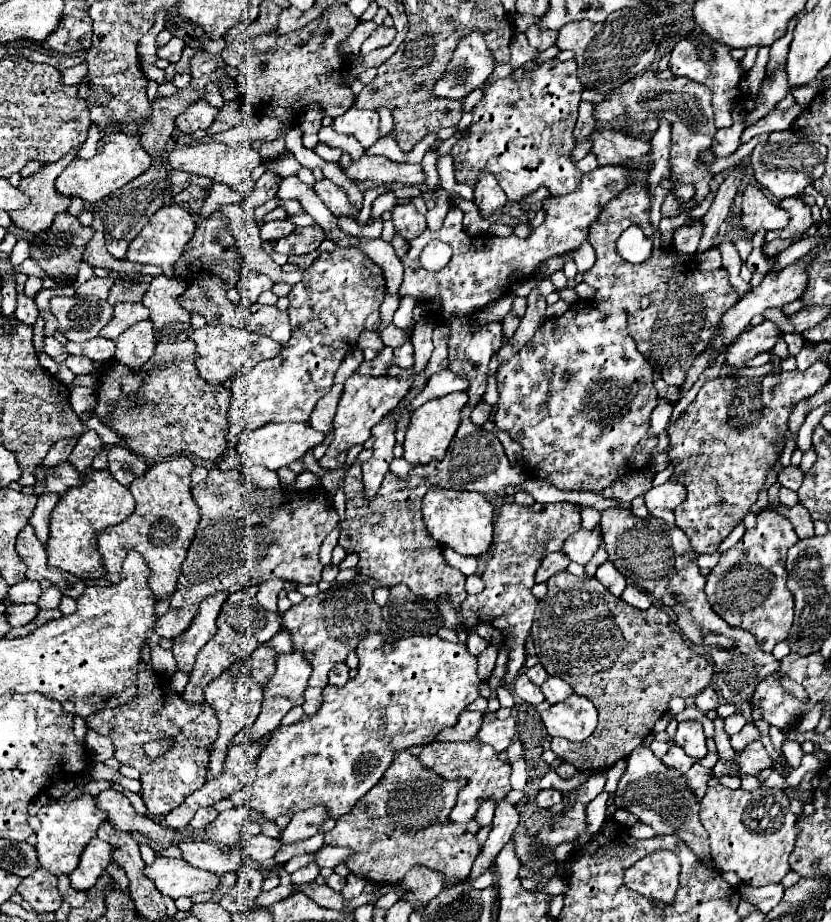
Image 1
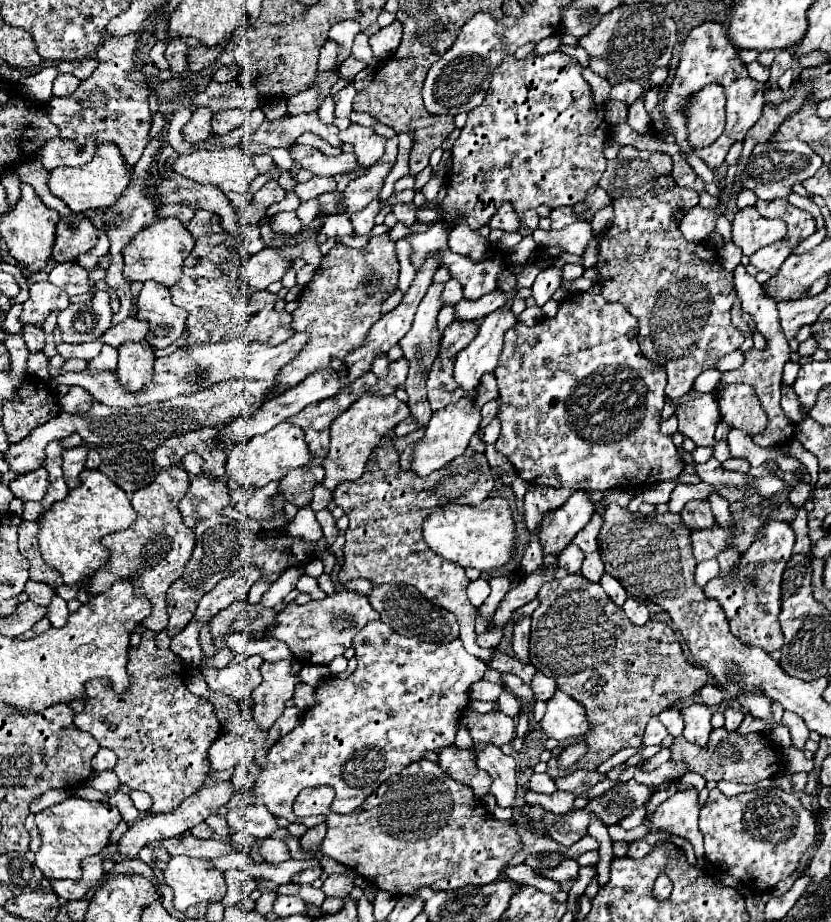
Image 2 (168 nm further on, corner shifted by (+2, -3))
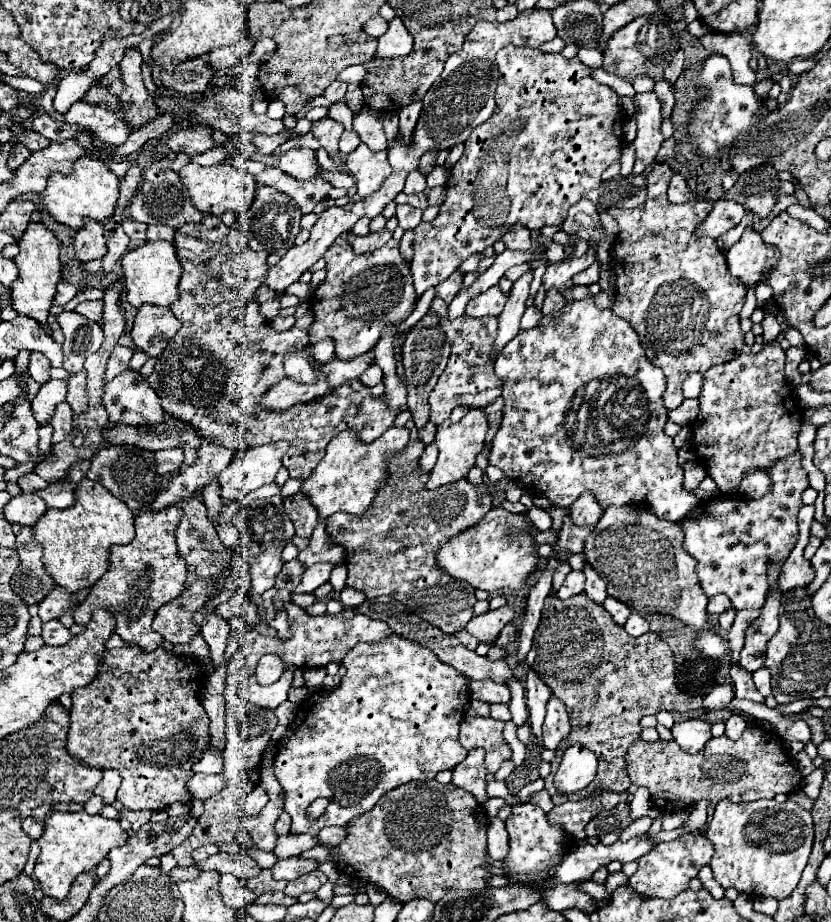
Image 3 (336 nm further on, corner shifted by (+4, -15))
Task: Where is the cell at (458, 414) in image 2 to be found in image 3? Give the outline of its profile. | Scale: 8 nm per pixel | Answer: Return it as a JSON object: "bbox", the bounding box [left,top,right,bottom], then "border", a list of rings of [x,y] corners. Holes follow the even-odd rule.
{"bbox":[426,410,488,490],"border":[[[468,410],[468,414],[458,422],[450,422],[450,420],[444,420],[440,426],[438,426],[438,432],[436,432],[436,446],[438,446],[438,460],[434,464],[434,468],[430,470],[430,476],[428,476],[428,482],[426,482],[426,488],[432,490],[432,488],[440,488],[448,482],[456,482],[460,478],[466,478],[468,470],[474,466],[474,460],[476,460],[476,454],[482,450],[484,446],[484,434],[488,430],[488,422],[486,422],[486,414],[482,410]]]}

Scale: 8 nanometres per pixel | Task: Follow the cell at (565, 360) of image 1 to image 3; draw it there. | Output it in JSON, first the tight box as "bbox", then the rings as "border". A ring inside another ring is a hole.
{"bbox":[490,298,700,520],"border":[[[592,298],[582,300],[582,302],[568,302],[560,312],[556,312],[552,316],[544,316],[536,328],[520,330],[518,336],[512,338],[504,346],[504,350],[500,352],[500,356],[494,362],[494,368],[496,368],[496,376],[500,376],[500,380],[502,380],[504,408],[502,408],[500,430],[496,432],[496,436],[492,440],[490,464],[500,468],[524,492],[528,492],[530,496],[546,496],[554,506],[562,506],[562,508],[570,508],[574,504],[574,500],[584,492],[594,494],[598,504],[602,506],[602,510],[606,510],[612,504],[626,506],[626,504],[648,502],[654,508],[654,514],[664,520],[682,520],[684,516],[688,516],[688,512],[692,512],[696,508],[696,504],[700,500],[692,492],[684,490],[684,486],[682,486],[684,472],[678,466],[676,448],[672,444],[672,438],[666,436],[662,430],[664,424],[668,422],[668,410],[662,400],[662,394],[666,390],[666,378],[660,372],[660,368],[650,364],[648,358],[644,356],[644,348],[640,346],[640,340],[638,340],[638,334],[634,332],[634,328],[626,320],[614,316],[612,310],[598,310]]]}

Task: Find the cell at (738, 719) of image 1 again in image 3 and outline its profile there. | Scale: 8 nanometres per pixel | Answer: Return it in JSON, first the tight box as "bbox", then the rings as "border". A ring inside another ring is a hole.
{"bbox":[726,716,746,740],"border":[[[730,716],[726,722],[726,736],[730,738],[730,740],[738,740],[740,736],[742,736],[742,732],[744,732],[744,728],[746,728],[746,720],[742,718],[742,716]]]}

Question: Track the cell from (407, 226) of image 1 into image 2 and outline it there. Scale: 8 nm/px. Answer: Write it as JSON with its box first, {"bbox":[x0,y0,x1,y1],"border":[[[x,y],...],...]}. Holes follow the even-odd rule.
{"bbox":[392,202,416,226],"border":[[[404,202],[404,204],[394,204],[392,206],[392,212],[396,214],[398,222],[406,224],[406,226],[412,226],[416,222],[416,206],[414,202]]]}

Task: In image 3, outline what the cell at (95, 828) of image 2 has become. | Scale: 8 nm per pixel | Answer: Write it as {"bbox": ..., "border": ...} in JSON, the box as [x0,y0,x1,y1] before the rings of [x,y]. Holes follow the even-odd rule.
{"bbox":[34,810,128,900],"border":[[[86,810],[82,812],[50,812],[46,816],[44,834],[36,840],[42,848],[34,876],[40,882],[40,888],[46,896],[56,900],[64,900],[76,880],[78,874],[94,870],[112,848],[126,844],[128,834],[120,826],[118,820],[108,820],[102,816],[90,816]]]}

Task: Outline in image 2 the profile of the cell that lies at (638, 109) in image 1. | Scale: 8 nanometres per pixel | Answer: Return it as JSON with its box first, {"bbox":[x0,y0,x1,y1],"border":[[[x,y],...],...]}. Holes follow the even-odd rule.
{"bbox":[688,84,726,148],"border":[[[710,84],[702,88],[688,106],[688,132],[690,144],[694,148],[710,146],[722,132],[726,124],[726,96],[720,84]]]}

